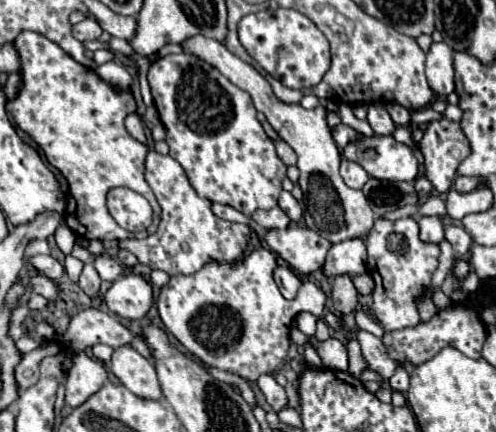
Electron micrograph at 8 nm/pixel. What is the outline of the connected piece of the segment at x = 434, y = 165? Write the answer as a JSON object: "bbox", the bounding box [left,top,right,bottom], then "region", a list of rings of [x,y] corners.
{"bbox":[419,122,471,194],"region":[[[431,122],[419,148],[425,158],[425,178],[439,194],[449,192],[457,166],[471,154],[459,122]]]}

